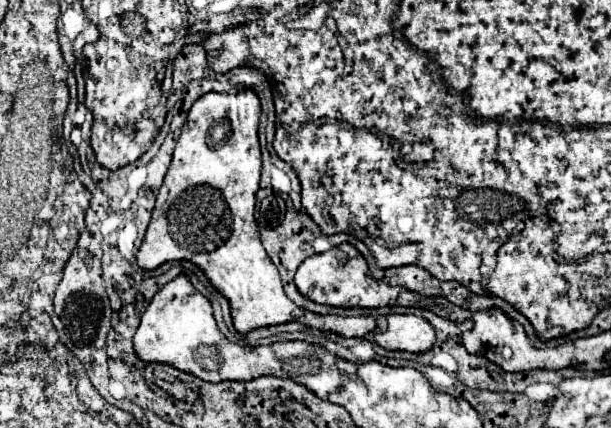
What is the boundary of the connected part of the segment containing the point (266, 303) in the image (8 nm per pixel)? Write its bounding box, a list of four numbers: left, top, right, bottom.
[137,89,435,353]

